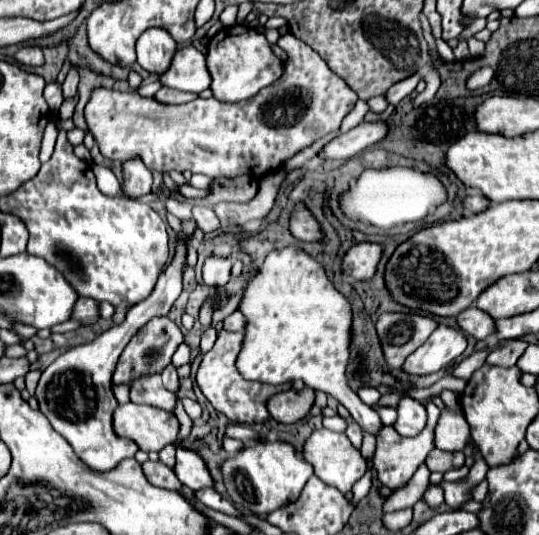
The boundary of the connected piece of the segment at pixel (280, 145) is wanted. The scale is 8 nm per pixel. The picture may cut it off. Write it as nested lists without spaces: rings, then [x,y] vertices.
[[[282,35],[278,39],[278,47],[284,49],[288,55],[288,59],[284,61],[284,73],[276,81],[276,87],[270,85],[268,89],[262,89],[258,93],[260,97],[254,95],[252,99],[240,101],[240,103],[220,103],[214,97],[210,99],[198,97],[184,105],[162,105],[154,101],[152,97],[150,99],[140,97],[136,91],[120,93],[120,91],[96,89],[84,109],[88,133],[92,133],[94,141],[100,147],[100,153],[112,161],[128,161],[132,157],[140,157],[150,171],[160,171],[160,173],[176,169],[180,173],[182,171],[202,173],[202,175],[208,175],[210,179],[238,177],[238,175],[260,179],[262,175],[266,175],[266,171],[268,173],[276,171],[296,151],[308,147],[310,143],[314,143],[316,139],[332,131],[338,131],[342,119],[346,117],[346,113],[352,111],[356,103],[354,91],[340,77],[328,77],[326,63],[306,43],[298,41],[292,35]]]

